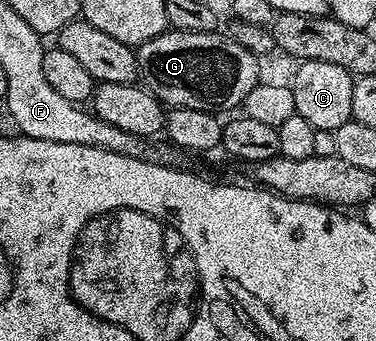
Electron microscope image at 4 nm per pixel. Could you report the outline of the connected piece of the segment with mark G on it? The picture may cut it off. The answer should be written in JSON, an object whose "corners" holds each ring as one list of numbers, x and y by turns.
{"corners":[[167,29,152,37,152,41,141,43,136,49,138,74,146,90,170,109,183,107,223,113,229,107,241,108,244,97,260,82,260,59,229,34,218,34,217,30]]}

